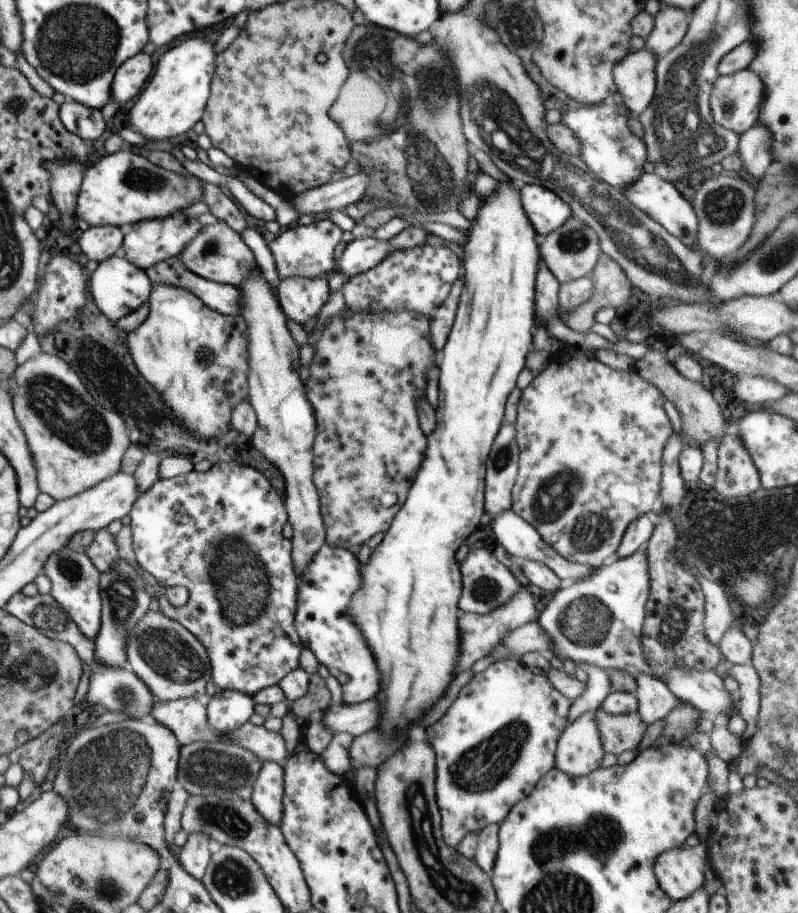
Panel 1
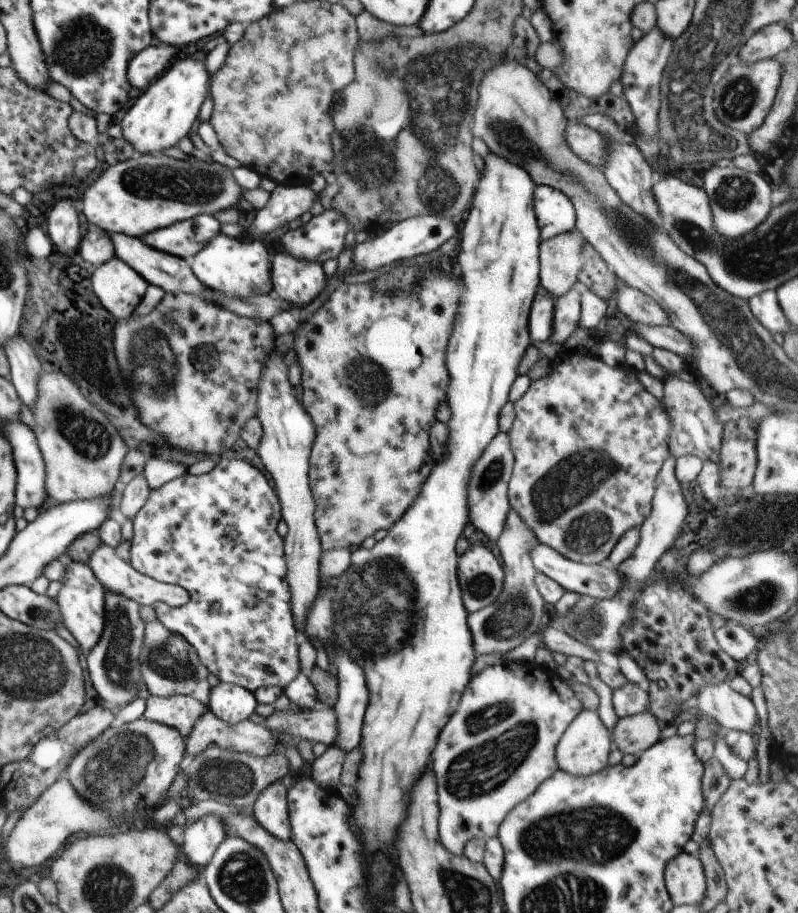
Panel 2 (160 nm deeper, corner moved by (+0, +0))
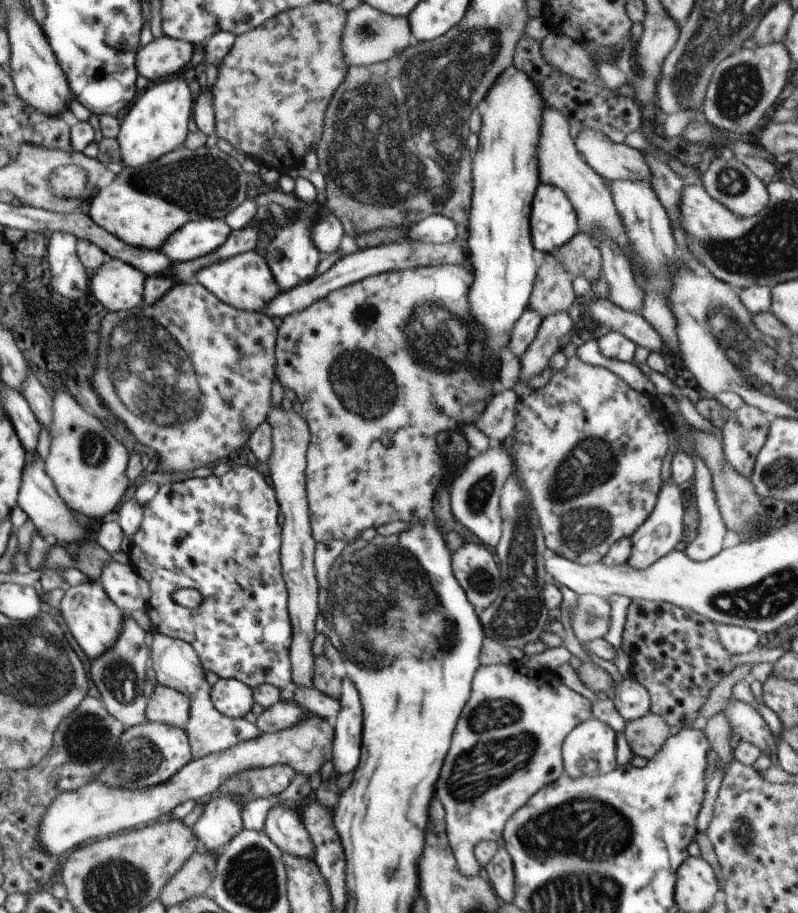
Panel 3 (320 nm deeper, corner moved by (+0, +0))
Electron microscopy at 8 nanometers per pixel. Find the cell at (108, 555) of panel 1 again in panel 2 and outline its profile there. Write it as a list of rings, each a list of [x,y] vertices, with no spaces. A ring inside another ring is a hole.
[[[101,543],[91,554],[88,565],[106,590],[136,601],[140,606],[153,605],[155,602],[160,601],[168,603],[168,606],[174,608],[184,606],[187,602],[190,602],[190,595],[182,586],[161,583],[148,575],[138,572],[135,568],[132,568],[129,562],[122,560],[116,554],[115,548],[104,543]]]

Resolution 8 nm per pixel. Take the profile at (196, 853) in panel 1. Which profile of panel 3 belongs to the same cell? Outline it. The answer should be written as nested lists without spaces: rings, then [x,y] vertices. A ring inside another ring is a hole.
[[[217,793],[212,800],[207,800],[204,813],[192,827],[200,849],[210,853],[220,852],[243,829],[243,807],[230,795]]]

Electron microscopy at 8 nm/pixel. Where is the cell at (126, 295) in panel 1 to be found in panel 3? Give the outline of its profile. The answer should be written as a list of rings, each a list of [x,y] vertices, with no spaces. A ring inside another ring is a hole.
[[[108,258],[96,269],[90,290],[108,311],[130,311],[143,304],[147,276],[120,259]]]

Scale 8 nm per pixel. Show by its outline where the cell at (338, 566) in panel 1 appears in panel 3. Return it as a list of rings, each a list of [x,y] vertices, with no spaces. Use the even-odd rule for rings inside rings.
[[[342,678],[341,707],[335,725],[335,741],[331,761],[338,775],[356,770],[361,757],[363,739],[363,706],[354,683]]]

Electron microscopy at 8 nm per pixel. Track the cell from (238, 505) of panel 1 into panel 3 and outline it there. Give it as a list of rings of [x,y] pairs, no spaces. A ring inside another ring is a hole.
[[[233,465],[222,476],[208,478],[193,477],[180,482],[166,483],[159,486],[153,499],[143,508],[143,519],[138,532],[131,538],[129,550],[130,564],[135,571],[149,584],[151,595],[147,612],[152,623],[152,630],[173,639],[182,639],[194,647],[198,653],[202,666],[206,672],[211,670],[218,674],[220,679],[238,679],[247,684],[251,689],[258,685],[268,683],[281,688],[293,687],[289,648],[292,642],[292,627],[287,609],[288,591],[283,579],[281,565],[281,526],[278,525],[278,512],[280,507],[272,486],[266,483],[262,474],[255,468],[246,465]],[[178,589],[198,589],[203,596],[203,601],[198,608],[189,609],[179,605],[173,594]]]

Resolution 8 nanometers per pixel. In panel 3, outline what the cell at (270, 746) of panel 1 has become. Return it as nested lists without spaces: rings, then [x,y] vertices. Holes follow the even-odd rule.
[[[153,631],[153,643],[150,650],[150,673],[154,682],[173,688],[190,699],[189,719],[185,731],[189,738],[192,759],[196,760],[210,753],[228,750],[235,744],[259,736],[261,733],[259,728],[255,724],[246,721],[244,717],[233,719],[216,710],[211,701],[211,686],[206,681],[206,670],[202,666],[198,653],[193,646],[190,646],[182,639],[173,639]]]

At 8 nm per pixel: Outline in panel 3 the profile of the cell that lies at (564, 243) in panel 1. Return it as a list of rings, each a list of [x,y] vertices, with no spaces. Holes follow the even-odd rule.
[[[544,253],[538,258],[538,280],[534,282],[528,308],[544,319],[557,312],[567,312],[577,296],[573,276],[562,268],[555,253]]]

